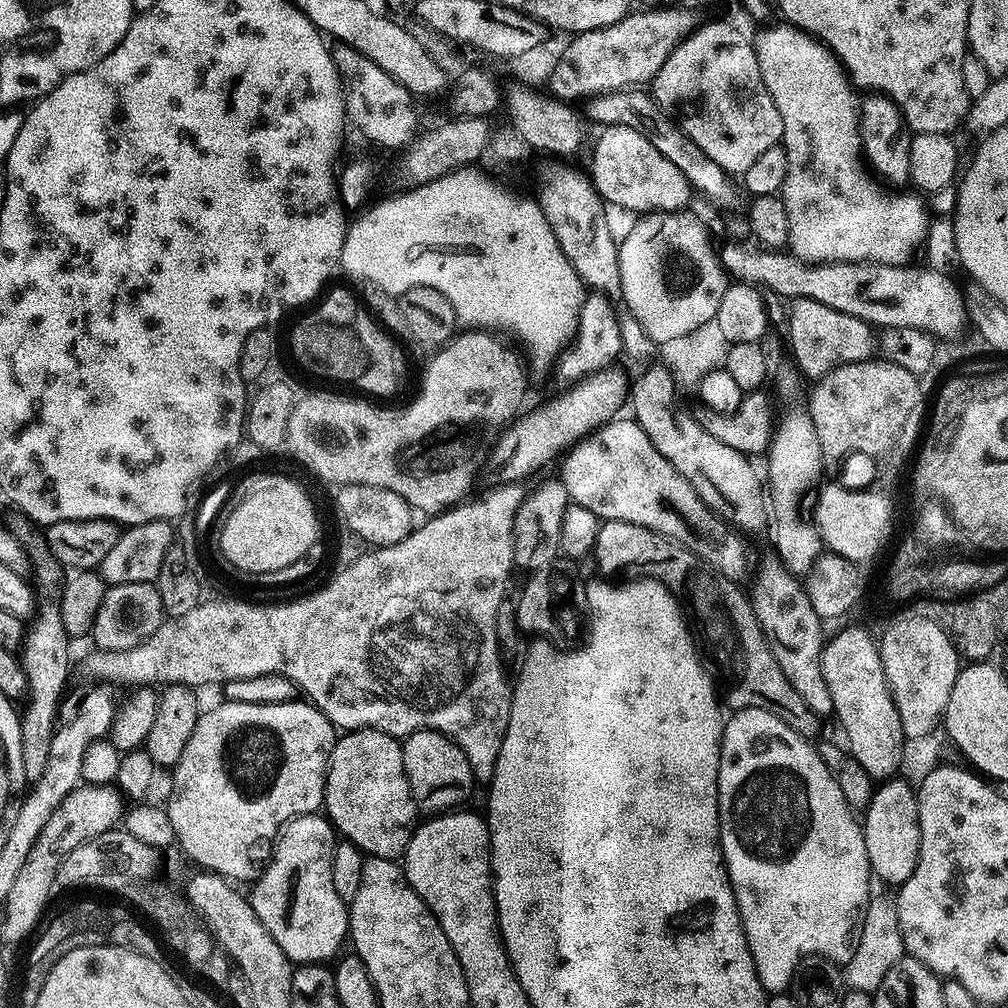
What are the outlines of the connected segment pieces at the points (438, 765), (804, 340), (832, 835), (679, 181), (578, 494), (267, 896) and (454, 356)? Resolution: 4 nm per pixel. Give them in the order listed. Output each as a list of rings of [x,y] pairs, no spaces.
[[[421,728],[419,732],[411,732],[403,737],[402,747],[402,762],[412,797],[425,817],[431,818],[467,805],[464,803],[471,798],[474,785],[472,764],[450,737],[433,732],[431,728]]]
[[[797,296],[787,305],[787,328],[795,365],[812,382],[844,364],[857,364],[859,360],[867,360],[873,355],[871,329],[865,320],[822,306],[822,302],[814,302],[814,298]]]
[[[741,708],[733,711],[725,719],[724,733],[720,739],[720,765],[718,766],[718,806],[720,807],[720,850],[724,854],[724,864],[736,895],[736,905],[740,911],[740,921],[754,958],[758,978],[765,993],[784,994],[789,991],[798,969],[805,958],[823,958],[843,966],[854,954],[862,934],[862,922],[866,918],[866,906],[873,891],[874,877],[866,854],[864,830],[857,813],[842,798],[842,786],[838,786],[836,774],[828,769],[820,757],[819,747],[801,732],[794,731],[778,714],[761,708]]]
[[[610,124],[596,140],[592,148],[592,185],[598,190],[601,200],[616,208],[625,208],[635,214],[649,212],[676,212],[685,207],[684,204],[694,189],[688,180],[667,158],[662,158],[654,146],[637,128]]]
[[[617,418],[596,429],[591,436],[585,436],[578,444],[567,449],[563,457],[564,465],[558,472],[558,478],[566,486],[568,499],[571,503],[586,506],[601,521],[621,520],[648,528],[664,536],[674,544],[680,544],[690,550],[699,560],[709,564],[728,580],[739,581],[748,560],[744,554],[744,544],[741,537],[729,525],[725,524],[715,512],[711,512],[698,498],[698,494],[690,486],[658,450],[654,450],[654,442],[646,438],[642,426],[631,418]]]
[[[327,815],[293,816],[279,829],[259,880],[251,885],[254,914],[258,914],[262,926],[266,926],[289,961],[297,965],[335,957],[341,951],[340,943],[343,940],[345,943],[350,932],[350,908],[345,900],[338,898],[334,874],[330,870],[337,843],[337,833]]]
[[[478,330],[464,335],[443,345],[433,355],[437,356],[424,368],[420,393],[405,408],[379,408],[376,405],[379,403],[339,396],[336,392],[312,392],[301,400],[299,397],[293,403],[285,424],[287,451],[292,451],[298,463],[305,464],[328,484],[382,486],[382,490],[394,490],[394,494],[398,494],[398,498],[405,500],[417,513],[439,514],[459,505],[464,491],[472,482],[480,447],[492,435],[495,437],[501,429],[511,425],[521,411],[526,373],[525,367],[516,361],[515,354],[490,337],[493,335]]]

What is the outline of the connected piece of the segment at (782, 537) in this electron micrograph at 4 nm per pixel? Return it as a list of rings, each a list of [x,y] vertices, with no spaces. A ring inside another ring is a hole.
[[[807,407],[792,408],[784,417],[779,417],[766,453],[768,476],[766,472],[766,500],[770,505],[770,524],[772,540],[780,562],[797,578],[807,577],[812,563],[822,551],[819,531],[804,513],[804,503],[808,500],[808,491],[821,483],[820,464],[822,457],[818,446],[818,434]]]

